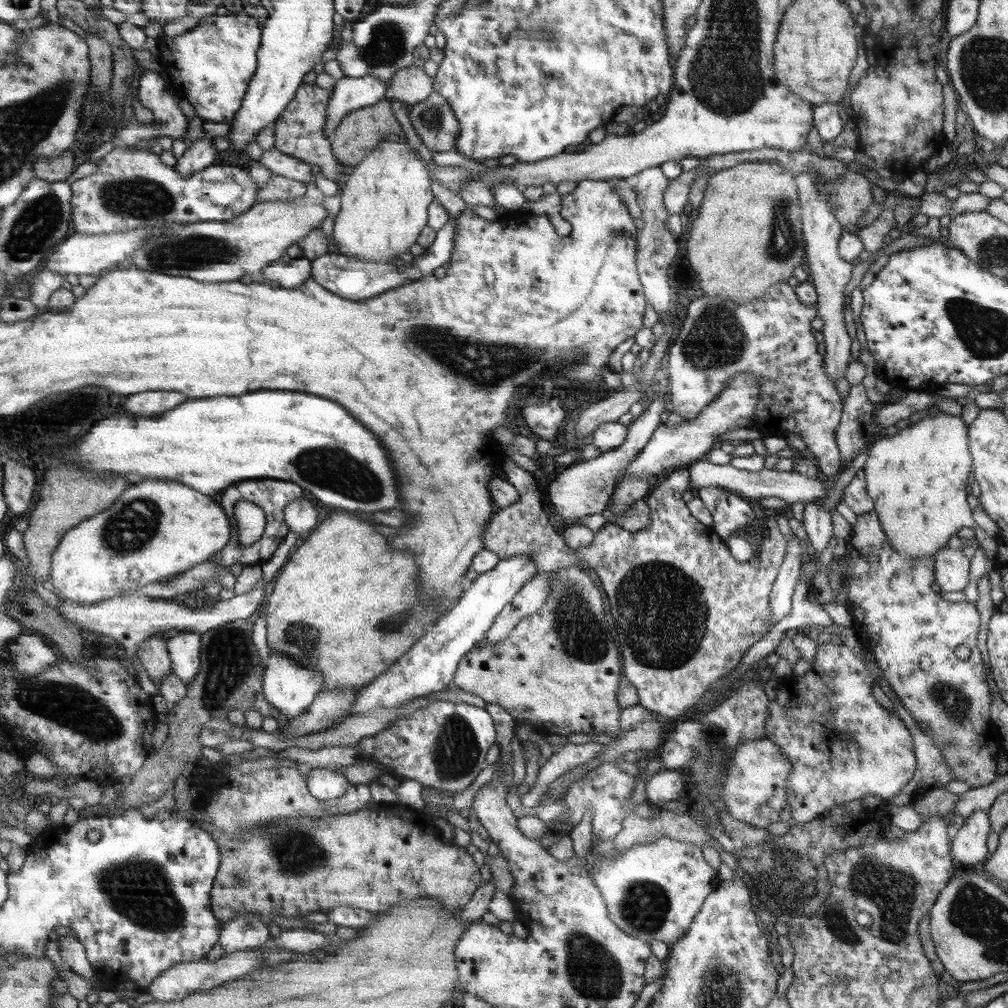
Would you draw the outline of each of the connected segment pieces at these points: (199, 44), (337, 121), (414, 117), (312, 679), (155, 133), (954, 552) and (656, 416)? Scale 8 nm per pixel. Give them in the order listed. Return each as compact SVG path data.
M244 10L204 17L196 27L179 36L159 36L162 71L171 79L179 95L196 109L200 119L231 124L258 71L262 32L256 18L248 16Z
M372 74L360 78L337 80L329 102L327 124L324 132L329 135L342 124L342 118L354 110L372 106L385 98L386 84Z
M432 90L431 95L410 107L410 122L426 148L448 152L457 146L460 126L452 107L445 107L443 97Z
M274 649L269 652L268 666L263 673L263 693L265 699L275 706L280 714L292 719L307 711L319 692L323 690L325 679L318 670L310 670L307 666L296 664L290 657Z
M145 70L140 76L137 97L142 106L152 111L154 122L147 126L128 127L124 132L128 146L161 136L187 141L189 120L178 105L179 99L168 94L167 88L164 78L158 72Z
M962 547L944 548L936 560L936 582L944 593L962 593L970 582L970 559L962 553Z
M671 386L665 395L650 399L646 403L643 413L628 426L628 436L622 446L602 452L598 457L590 460L572 463L560 473L557 478L548 484L548 502L554 505L558 514L564 518L566 522L558 521L558 530L561 532L564 528L571 527L572 520L579 519L581 516L588 514L601 513L610 500L614 489L616 488L615 478L624 470L624 467L640 452L641 448L647 446L647 442L656 430L656 427L662 422L660 416L662 412L669 411L671 402Z

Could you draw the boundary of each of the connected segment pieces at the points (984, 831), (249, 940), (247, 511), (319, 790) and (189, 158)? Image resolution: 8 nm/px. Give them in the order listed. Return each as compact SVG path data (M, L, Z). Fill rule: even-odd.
M984 810L974 812L957 835L951 839L951 852L961 868L977 868L978 862L986 860L986 838L990 834L990 821Z
M249 912L224 923L219 934L224 954L259 948L271 939L267 924L257 914Z
M239 500L235 505L234 527L240 546L250 546L257 542L261 534L264 534L266 524L264 510L254 502Z
M326 768L311 770L306 781L312 796L318 800L340 798L346 794L350 785L344 774Z
M204 137L188 145L186 152L177 160L174 169L182 176L190 176L212 166L216 154L223 146L217 139Z

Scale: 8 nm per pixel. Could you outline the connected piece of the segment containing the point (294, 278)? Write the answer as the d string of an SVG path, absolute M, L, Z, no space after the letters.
M299 256L289 262L280 261L263 268L263 275L282 288L298 288L311 277L311 261Z

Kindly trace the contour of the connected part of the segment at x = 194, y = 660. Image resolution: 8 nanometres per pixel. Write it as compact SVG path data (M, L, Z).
M179 631L176 636L169 638L167 647L171 673L187 686L196 678L201 666L201 634Z

